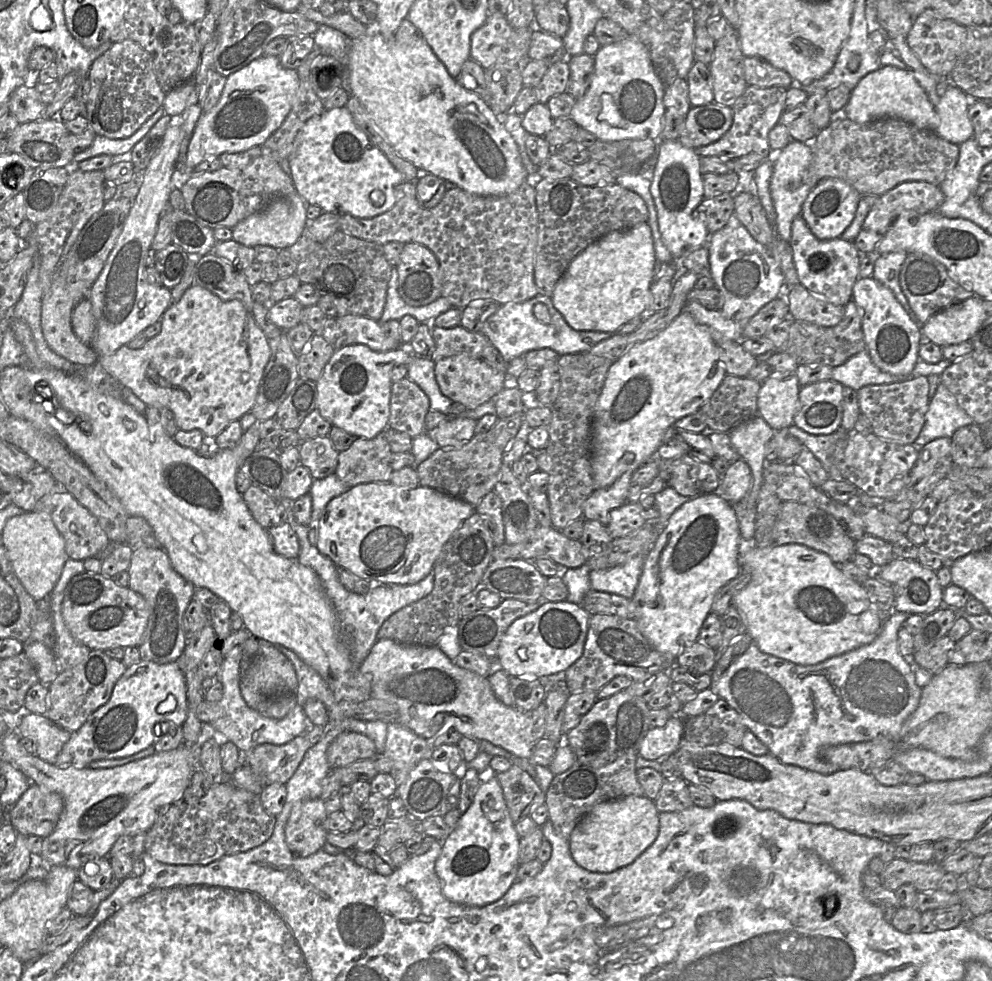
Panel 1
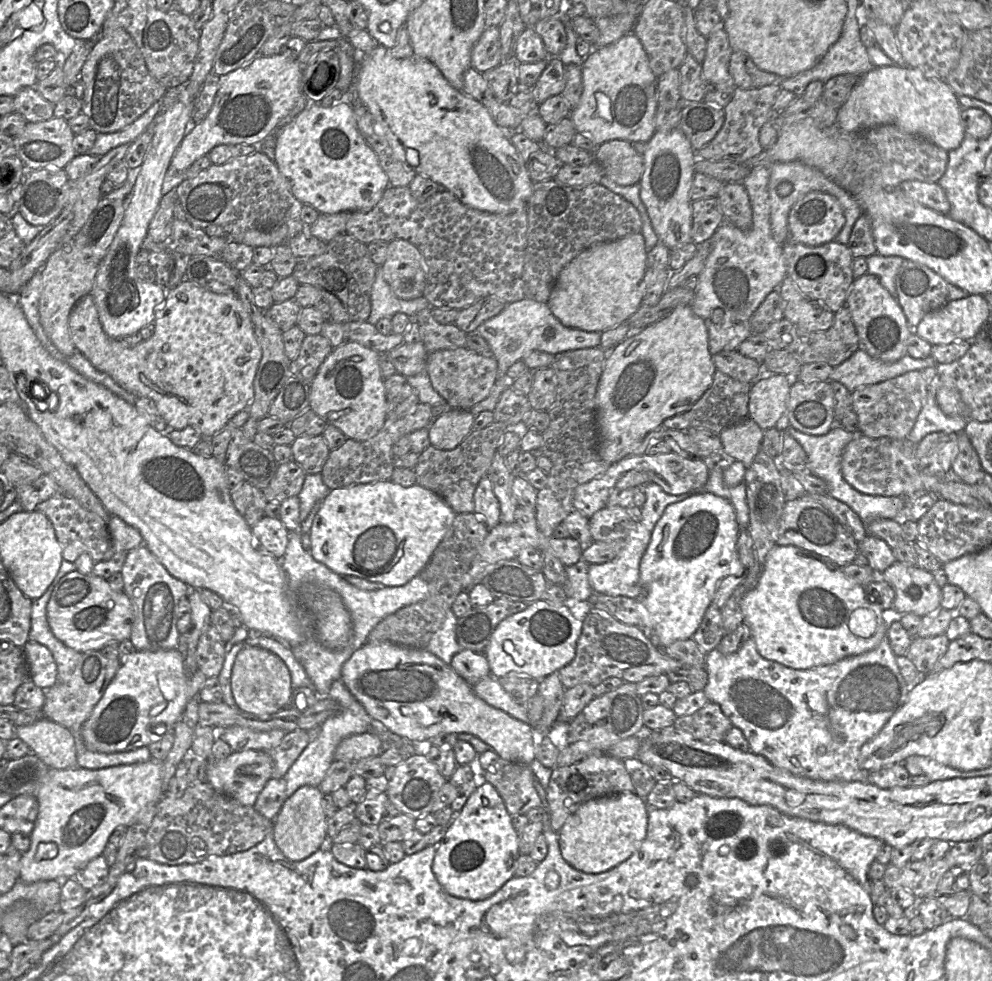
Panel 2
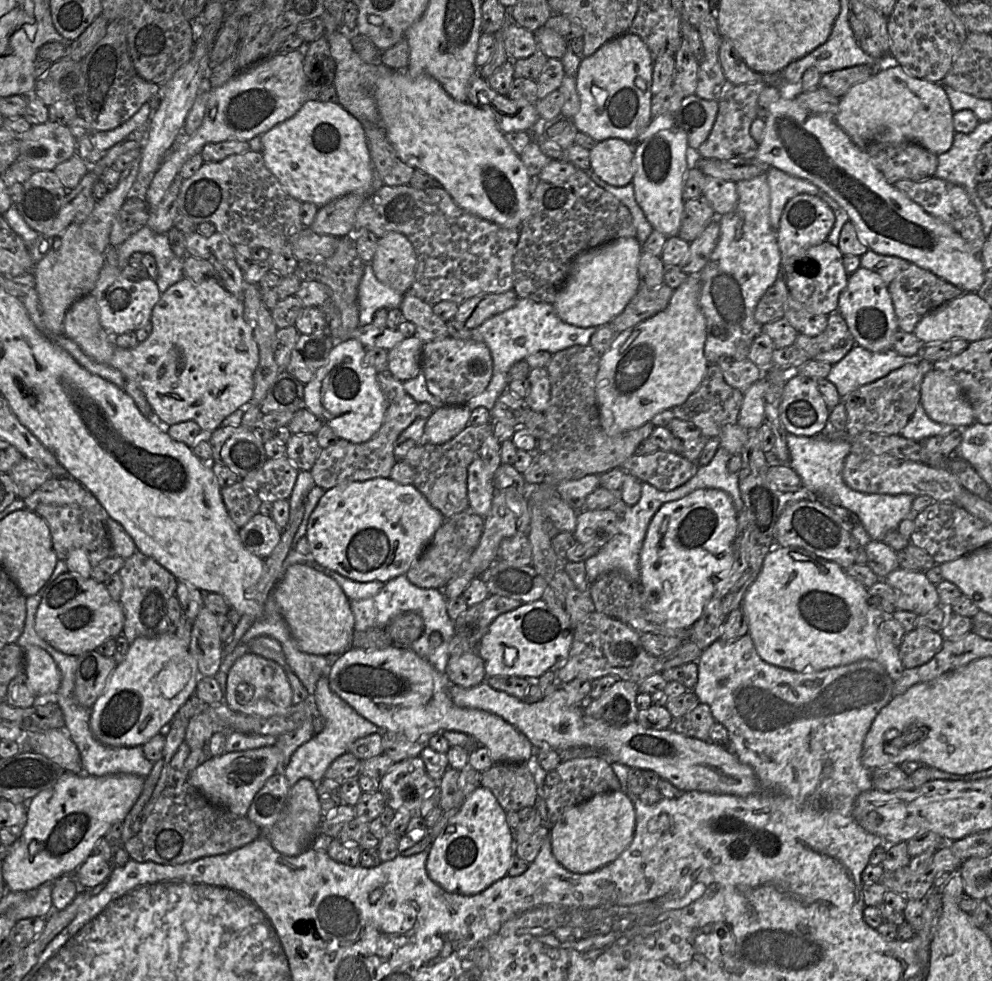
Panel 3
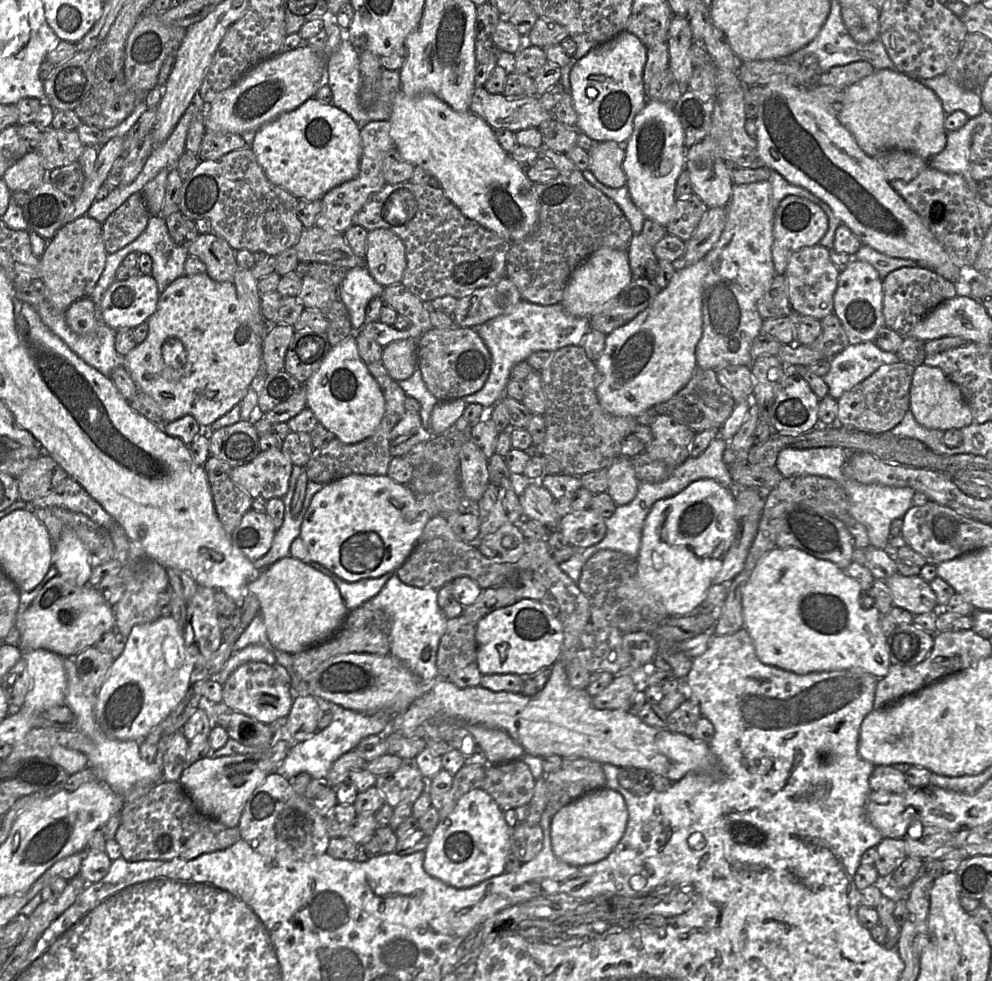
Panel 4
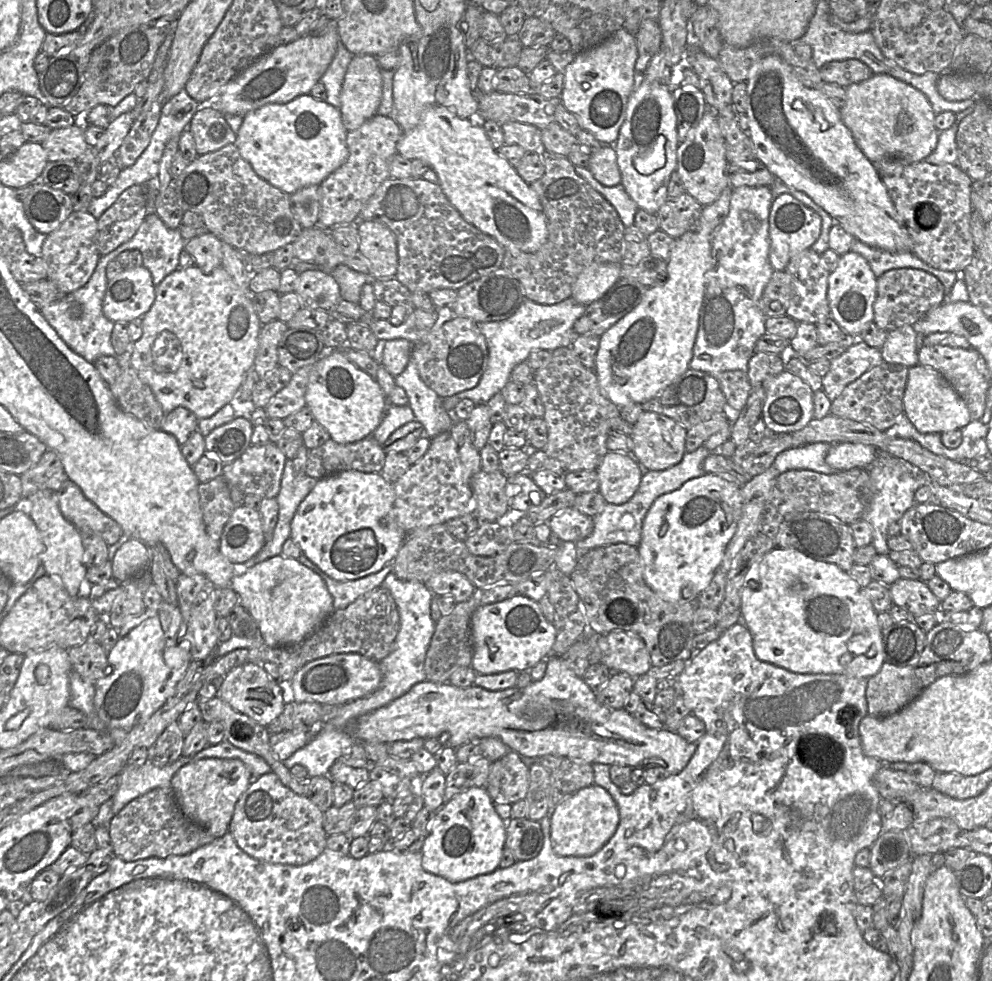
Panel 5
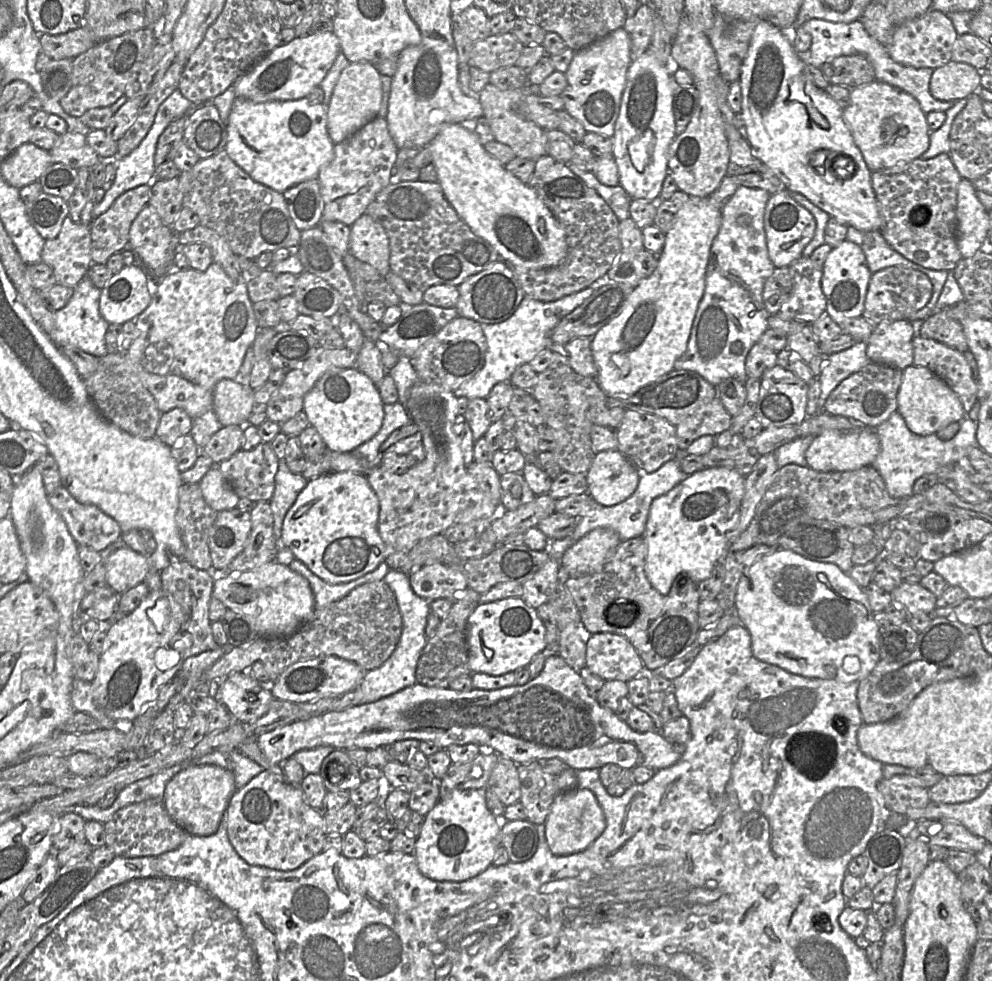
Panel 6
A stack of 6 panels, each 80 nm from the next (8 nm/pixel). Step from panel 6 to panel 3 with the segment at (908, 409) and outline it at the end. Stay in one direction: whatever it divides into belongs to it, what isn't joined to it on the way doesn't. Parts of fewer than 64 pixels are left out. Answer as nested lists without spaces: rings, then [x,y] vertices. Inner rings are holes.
[[[931,370],[923,377],[920,405],[931,420],[940,424],[963,429],[976,421],[962,388],[939,370]]]

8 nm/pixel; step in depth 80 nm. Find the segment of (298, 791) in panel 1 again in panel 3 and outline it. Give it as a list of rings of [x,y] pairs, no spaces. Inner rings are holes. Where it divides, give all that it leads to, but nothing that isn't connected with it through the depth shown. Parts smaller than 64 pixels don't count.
[[[322,676],[318,680],[313,697],[319,712],[325,719],[325,728],[297,748],[285,766],[283,775],[286,777],[290,788],[301,778],[319,783],[324,778],[325,772],[331,763],[340,755],[348,752],[353,742],[370,734],[382,732],[377,725],[357,713],[331,690],[327,676]]]

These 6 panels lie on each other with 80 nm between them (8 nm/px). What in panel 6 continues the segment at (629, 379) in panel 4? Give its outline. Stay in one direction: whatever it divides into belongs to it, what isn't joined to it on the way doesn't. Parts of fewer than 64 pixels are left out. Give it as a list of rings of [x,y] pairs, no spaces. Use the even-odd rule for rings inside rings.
[[[690,197],[678,211],[671,229],[665,233],[665,243],[658,255],[658,266],[647,278],[634,286],[622,311],[602,327],[591,339],[591,351],[597,368],[597,381],[611,397],[635,394],[642,387],[674,370],[675,361],[687,349],[692,324],[704,295],[711,246],[722,221],[721,209],[708,198]]]

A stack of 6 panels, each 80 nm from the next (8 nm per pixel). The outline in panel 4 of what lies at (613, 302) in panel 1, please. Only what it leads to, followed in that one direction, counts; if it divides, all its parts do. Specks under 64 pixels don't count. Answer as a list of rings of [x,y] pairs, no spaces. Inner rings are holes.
[[[601,248],[574,269],[564,288],[560,304],[572,316],[590,318],[608,308],[609,302],[618,296],[631,280],[632,272],[626,250]]]

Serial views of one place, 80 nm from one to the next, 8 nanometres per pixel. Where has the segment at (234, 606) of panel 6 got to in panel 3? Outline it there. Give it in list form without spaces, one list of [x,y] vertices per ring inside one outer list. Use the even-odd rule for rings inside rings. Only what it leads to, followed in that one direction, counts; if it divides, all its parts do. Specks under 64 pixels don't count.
[[[311,563],[290,565],[272,595],[301,651],[326,657],[338,657],[351,648],[355,629],[350,601],[334,579],[312,567]]]

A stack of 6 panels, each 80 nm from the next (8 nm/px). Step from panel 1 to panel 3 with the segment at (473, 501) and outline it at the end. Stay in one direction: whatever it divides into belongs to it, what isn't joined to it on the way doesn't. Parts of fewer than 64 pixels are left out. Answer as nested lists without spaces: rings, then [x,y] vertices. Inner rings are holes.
[[[491,422],[479,426],[467,425],[459,434],[444,444],[427,443],[417,467],[413,486],[421,492],[427,501],[446,518],[469,510],[467,494],[468,467],[479,456],[482,442],[493,434]]]

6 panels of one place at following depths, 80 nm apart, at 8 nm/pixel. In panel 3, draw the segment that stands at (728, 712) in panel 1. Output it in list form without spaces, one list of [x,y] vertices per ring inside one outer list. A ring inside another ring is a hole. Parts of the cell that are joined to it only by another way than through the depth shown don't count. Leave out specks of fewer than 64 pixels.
[[[699,703],[686,714],[673,717],[668,728],[688,737],[709,741],[710,730],[715,723],[710,707]]]

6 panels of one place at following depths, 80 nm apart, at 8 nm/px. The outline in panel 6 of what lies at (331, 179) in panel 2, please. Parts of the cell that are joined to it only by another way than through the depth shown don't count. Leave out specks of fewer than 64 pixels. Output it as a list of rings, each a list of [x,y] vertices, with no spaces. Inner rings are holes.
[[[236,97],[228,119],[225,151],[254,181],[283,193],[287,189],[312,179],[317,179],[320,169],[334,156],[335,144],[327,129],[327,105],[313,103],[307,97],[296,100],[253,102]]]

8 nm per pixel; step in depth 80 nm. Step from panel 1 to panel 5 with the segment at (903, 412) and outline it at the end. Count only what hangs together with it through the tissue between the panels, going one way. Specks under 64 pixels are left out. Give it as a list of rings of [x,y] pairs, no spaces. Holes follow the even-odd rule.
[[[883,363],[873,367],[847,385],[831,402],[830,415],[870,425],[879,431],[890,428],[898,415],[903,413],[903,396],[909,368],[903,365]]]

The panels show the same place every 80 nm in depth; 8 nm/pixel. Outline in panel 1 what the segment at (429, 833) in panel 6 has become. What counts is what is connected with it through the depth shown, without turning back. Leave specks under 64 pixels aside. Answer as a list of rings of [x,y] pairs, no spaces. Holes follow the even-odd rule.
[[[493,775],[480,784],[472,804],[442,842],[435,872],[443,895],[452,903],[470,908],[484,907],[503,898],[517,881],[519,842],[503,790]]]

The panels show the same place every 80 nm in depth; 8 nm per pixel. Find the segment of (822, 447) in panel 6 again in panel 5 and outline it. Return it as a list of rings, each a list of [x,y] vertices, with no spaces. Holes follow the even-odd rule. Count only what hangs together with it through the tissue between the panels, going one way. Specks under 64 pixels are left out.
[[[861,443],[831,444],[826,463],[837,471],[866,469],[877,457],[878,450]]]

